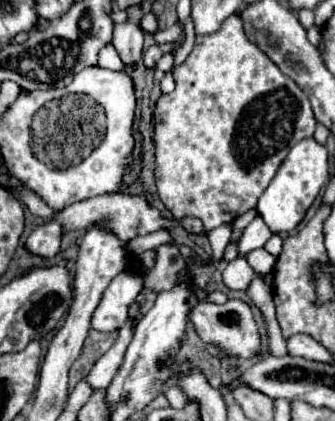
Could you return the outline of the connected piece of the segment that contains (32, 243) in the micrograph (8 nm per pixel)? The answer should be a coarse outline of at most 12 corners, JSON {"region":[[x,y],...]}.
{"region":[[50,220],[26,240],[34,256],[54,258],[60,250],[60,224]]}

